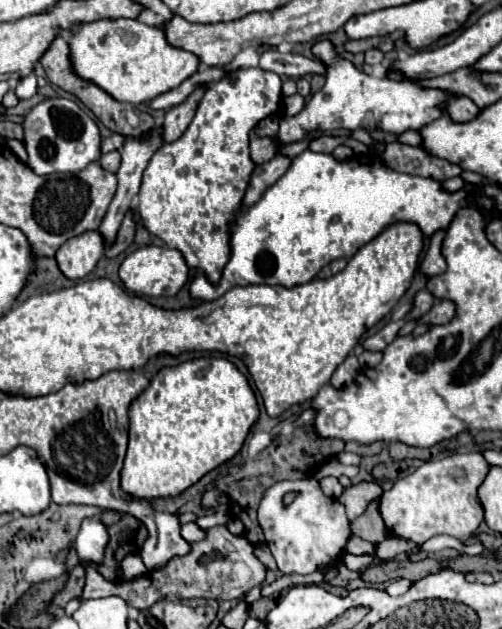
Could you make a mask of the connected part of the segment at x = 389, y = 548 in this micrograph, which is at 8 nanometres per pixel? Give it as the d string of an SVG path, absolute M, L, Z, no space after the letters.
M385 537L385 541L381 541L377 545L377 557L381 561L389 561L393 559L395 555L399 553L407 553L407 551L413 551L415 549L415 543L413 541L407 541L407 539L401 539L401 537Z

